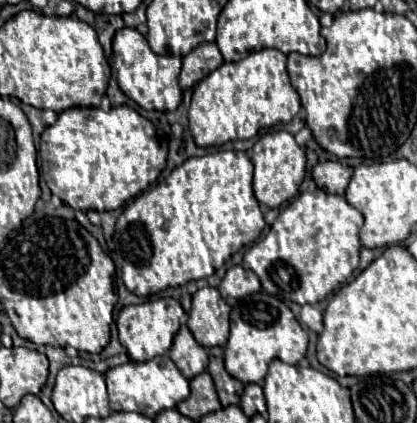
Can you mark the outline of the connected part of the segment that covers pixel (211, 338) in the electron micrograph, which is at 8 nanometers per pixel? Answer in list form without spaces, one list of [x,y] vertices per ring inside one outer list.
[[[204,287],[194,293],[188,327],[194,339],[206,349],[226,345],[230,329],[230,307],[220,297],[218,289]]]

